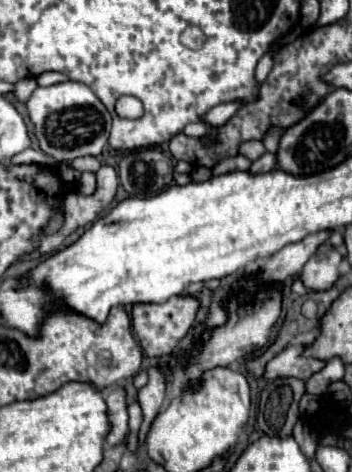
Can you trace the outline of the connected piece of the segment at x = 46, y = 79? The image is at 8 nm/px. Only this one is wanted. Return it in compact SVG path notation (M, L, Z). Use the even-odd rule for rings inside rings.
M50 71L50 73L42 73L36 77L36 83L38 85L56 85L66 81L67 78L62 73L56 73L56 71Z

